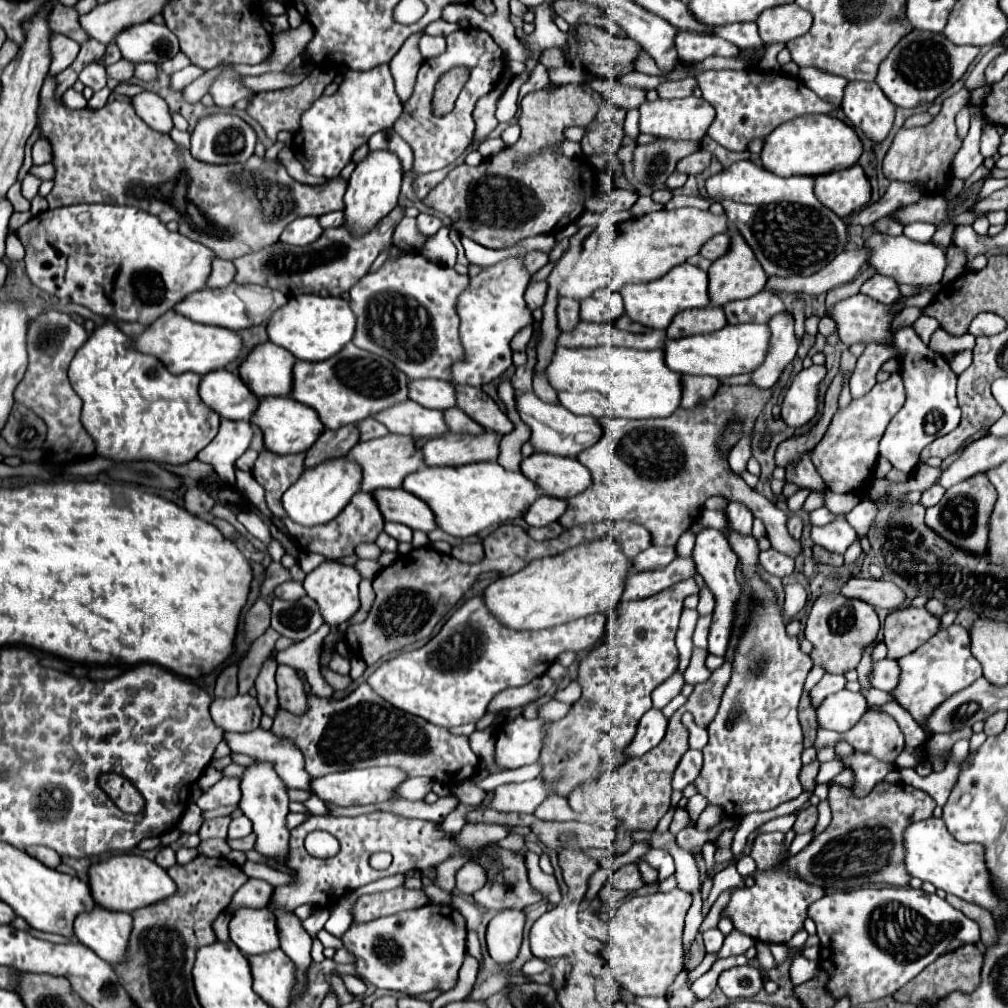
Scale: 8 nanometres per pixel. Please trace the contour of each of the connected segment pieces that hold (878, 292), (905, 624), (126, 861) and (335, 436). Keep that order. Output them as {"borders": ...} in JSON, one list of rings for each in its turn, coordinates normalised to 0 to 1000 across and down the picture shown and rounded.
{"borders":[[[[867,273],[861,279],[857,279],[857,283],[853,285],[853,291],[873,299],[873,301],[887,301],[893,297],[893,289],[887,277],[877,275],[877,273]]],[[[897,602],[891,606],[885,606],[879,612],[877,618],[877,638],[881,642],[881,654],[893,654],[905,646],[909,646],[915,638],[919,638],[929,626],[933,624],[933,614],[925,612],[919,604],[909,604],[909,602]]],[[[123,846],[123,848],[113,848],[101,856],[93,856],[89,860],[89,884],[95,898],[107,904],[133,906],[135,902],[171,890],[175,886],[175,876],[167,870],[165,862],[155,858],[155,854],[149,854],[133,846]]],[[[341,422],[337,428],[321,428],[317,432],[317,436],[313,438],[313,441],[304,449],[304,459],[302,463],[313,463],[313,459],[317,461],[319,457],[331,455],[331,453],[339,453],[343,451],[353,439],[357,438],[357,428],[355,422]]]]}

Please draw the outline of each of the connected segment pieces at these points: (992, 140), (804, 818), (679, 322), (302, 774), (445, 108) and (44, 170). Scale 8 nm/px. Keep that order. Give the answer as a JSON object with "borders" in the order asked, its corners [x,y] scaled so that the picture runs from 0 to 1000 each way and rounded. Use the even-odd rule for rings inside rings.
{"borders":[[[[980,126],[974,130],[974,142],[972,142],[972,152],[976,156],[984,156],[990,152],[990,144],[992,144],[992,134],[988,130],[988,126]]],[[[808,799],[798,801],[796,805],[792,805],[792,813],[790,813],[790,818],[788,818],[788,826],[790,826],[790,828],[802,826],[802,824],[810,818],[810,813],[812,813],[810,801],[808,801]]],[[[696,305],[696,307],[681,307],[673,311],[665,324],[661,326],[661,332],[665,336],[683,334],[683,332],[694,332],[694,330],[706,330],[720,322],[720,314],[716,305]]],[[[260,721],[246,727],[222,727],[222,733],[234,747],[270,755],[286,781],[308,785],[306,777],[309,773],[302,764],[302,749],[298,747],[298,741],[292,739],[292,735],[272,729],[270,725],[262,725]]],[[[448,68],[442,74],[438,74],[438,78],[433,84],[433,92],[431,92],[431,112],[433,114],[440,114],[450,108],[450,102],[462,78],[464,78],[462,68]]],[[[46,162],[46,164],[40,164],[40,166],[32,166],[30,168],[30,172],[34,174],[34,176],[38,176],[40,180],[48,180],[48,178],[52,178],[54,176],[54,166],[52,166],[52,162]]]]}

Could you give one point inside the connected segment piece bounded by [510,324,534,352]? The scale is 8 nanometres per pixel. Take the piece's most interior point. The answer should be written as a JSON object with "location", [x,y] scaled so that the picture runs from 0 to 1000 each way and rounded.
{"location":[516,338]}

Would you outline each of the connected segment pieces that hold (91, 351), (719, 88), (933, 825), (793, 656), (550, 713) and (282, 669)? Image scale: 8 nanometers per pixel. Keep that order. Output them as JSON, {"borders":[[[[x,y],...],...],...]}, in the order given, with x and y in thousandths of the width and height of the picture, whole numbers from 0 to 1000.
{"borders":[[[[105,318],[91,328],[89,336],[71,356],[67,374],[81,396],[81,422],[93,436],[95,449],[101,453],[113,453],[115,457],[151,455],[157,459],[179,461],[194,455],[196,447],[202,445],[216,430],[218,412],[206,406],[196,390],[200,374],[196,374],[196,370],[171,372],[159,356],[139,350],[133,344],[131,334],[121,330],[111,318]]],[[[738,68],[738,70],[698,70],[692,76],[692,86],[696,90],[696,96],[708,106],[710,116],[706,120],[706,124],[702,126],[702,136],[706,136],[710,142],[714,142],[716,146],[724,148],[724,150],[740,150],[742,142],[750,136],[760,136],[764,134],[772,124],[786,120],[798,112],[821,112],[827,108],[827,104],[817,102],[806,88],[802,88],[796,80],[780,76],[776,72],[770,70],[746,70],[746,68]]],[[[923,811],[919,814],[905,816],[897,826],[899,838],[899,862],[905,870],[923,874],[929,882],[944,886],[960,896],[968,896],[980,904],[992,900],[994,892],[986,886],[984,866],[976,854],[976,838],[948,834],[935,813]]],[[[724,529],[722,537],[726,537],[726,545],[736,557],[742,580],[748,584],[754,600],[748,604],[746,618],[732,640],[726,658],[726,674],[716,689],[712,709],[702,719],[704,735],[696,743],[698,761],[688,777],[704,799],[716,801],[722,809],[740,809],[768,803],[792,791],[796,785],[794,749],[798,745],[798,731],[790,703],[806,656],[796,648],[792,634],[780,630],[768,586],[748,568],[754,549],[750,535]]],[[[548,693],[546,697],[542,697],[540,699],[540,703],[536,703],[536,711],[540,711],[540,713],[548,713],[548,715],[552,715],[552,713],[556,713],[556,711],[560,711],[562,707],[563,707],[563,703],[565,703],[567,699],[563,699],[563,697],[556,697],[556,695],[552,695],[552,693]]],[[[278,660],[274,668],[274,678],[276,678],[278,699],[290,707],[302,707],[302,701],[304,701],[302,676],[294,668],[294,664]]]]}

